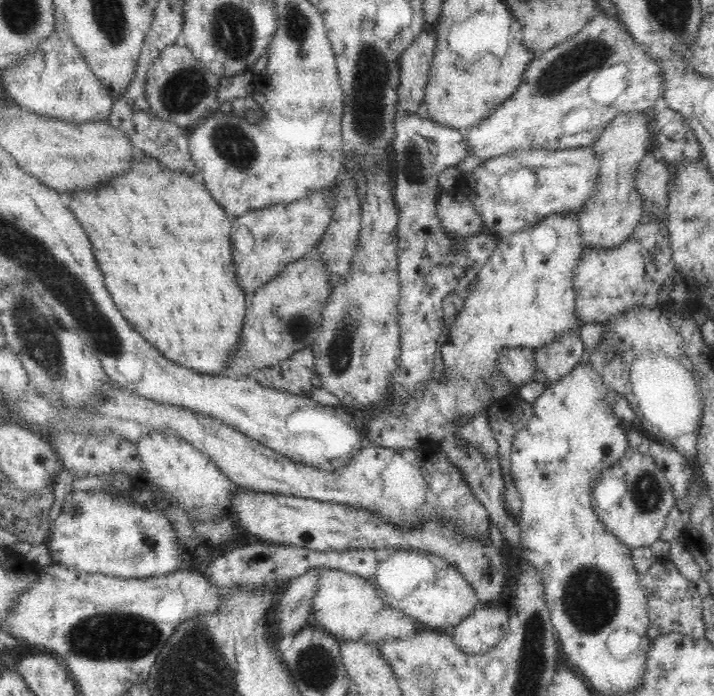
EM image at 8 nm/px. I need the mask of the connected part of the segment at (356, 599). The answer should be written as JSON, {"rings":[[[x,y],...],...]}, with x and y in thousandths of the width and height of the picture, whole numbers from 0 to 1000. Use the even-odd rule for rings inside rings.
{"rings":[[[451,818],[444,833],[444,849],[438,856],[437,876],[443,884],[444,901],[455,908],[462,908],[476,921],[500,921],[507,918],[514,924],[527,924],[538,917],[571,917],[583,908],[583,897],[574,885],[563,882],[560,876],[552,876],[535,865],[535,859],[527,853],[527,845],[521,836],[499,825],[490,825],[480,819]]]}

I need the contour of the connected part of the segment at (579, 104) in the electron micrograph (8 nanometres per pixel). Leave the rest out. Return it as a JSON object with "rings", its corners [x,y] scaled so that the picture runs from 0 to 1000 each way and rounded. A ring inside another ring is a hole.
{"rings":[[[838,13],[812,46],[752,80],[739,95],[725,129],[709,141],[686,170],[675,172],[675,178],[648,188],[658,205],[658,223],[678,230],[731,214],[790,216],[826,210],[860,167],[868,161],[905,161],[916,155],[919,144],[930,135],[930,114],[922,88],[916,88],[902,65],[891,60],[866,23],[849,16]],[[866,92],[881,95],[880,126],[860,149],[854,148],[854,152],[835,161],[835,152],[826,155],[831,135],[824,135],[824,129],[829,129],[829,124],[824,126],[832,115],[829,106],[839,93]]]}

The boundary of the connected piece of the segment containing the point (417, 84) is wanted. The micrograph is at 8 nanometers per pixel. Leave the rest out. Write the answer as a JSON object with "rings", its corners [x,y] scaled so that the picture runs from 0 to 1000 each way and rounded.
{"rings":[[[591,46],[588,57],[574,63],[574,72],[562,79],[557,151],[571,164],[583,164],[594,149],[594,132],[605,89],[605,69],[608,69],[608,52]]]}

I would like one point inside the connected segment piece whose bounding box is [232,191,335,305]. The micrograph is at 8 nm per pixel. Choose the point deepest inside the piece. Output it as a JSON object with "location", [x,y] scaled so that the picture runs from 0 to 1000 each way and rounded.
{"location":[396,335]}

